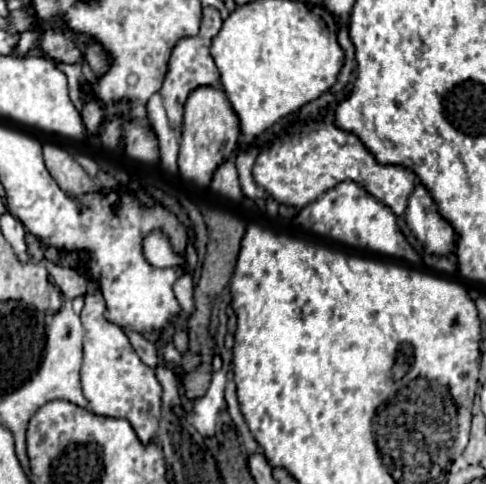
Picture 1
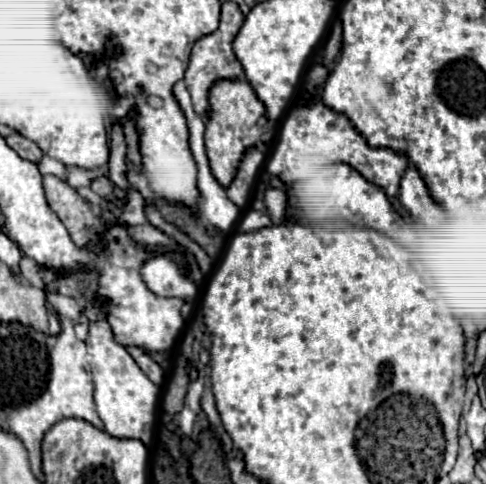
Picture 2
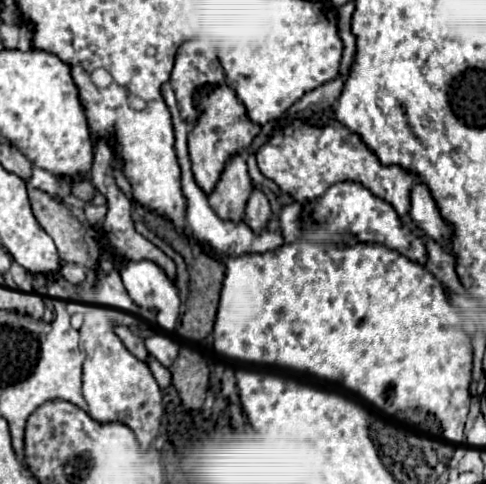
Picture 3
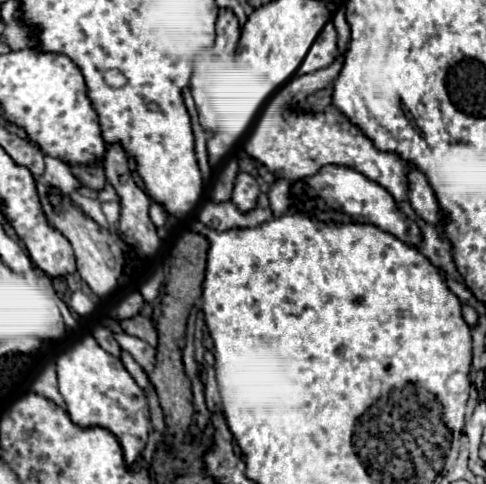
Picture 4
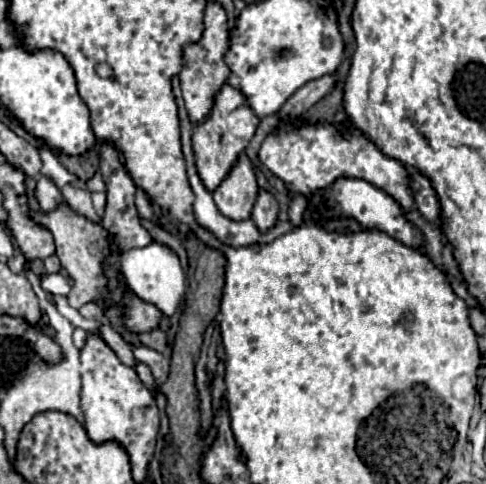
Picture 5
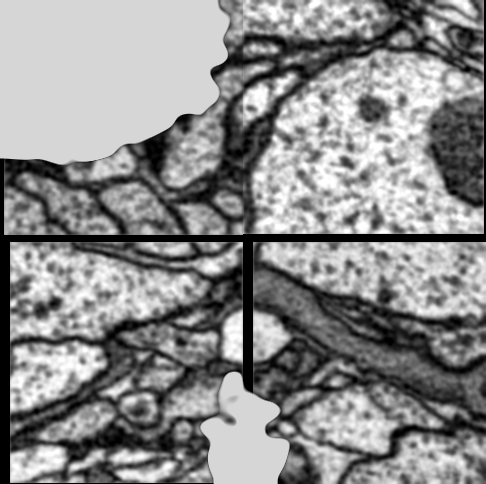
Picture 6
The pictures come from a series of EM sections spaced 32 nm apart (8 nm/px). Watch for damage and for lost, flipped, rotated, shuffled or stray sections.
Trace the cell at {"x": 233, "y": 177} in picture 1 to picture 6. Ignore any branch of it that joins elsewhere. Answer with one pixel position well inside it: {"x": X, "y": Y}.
{"x": 205, "y": 226}

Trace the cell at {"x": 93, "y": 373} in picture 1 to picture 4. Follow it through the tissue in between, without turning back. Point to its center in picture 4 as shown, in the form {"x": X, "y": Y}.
{"x": 100, "y": 392}

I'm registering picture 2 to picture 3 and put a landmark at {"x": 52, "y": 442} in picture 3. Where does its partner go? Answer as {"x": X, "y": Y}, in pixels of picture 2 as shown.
{"x": 68, "y": 461}

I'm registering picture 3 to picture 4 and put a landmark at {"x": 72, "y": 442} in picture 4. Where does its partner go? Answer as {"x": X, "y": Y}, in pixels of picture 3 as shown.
{"x": 91, "y": 443}

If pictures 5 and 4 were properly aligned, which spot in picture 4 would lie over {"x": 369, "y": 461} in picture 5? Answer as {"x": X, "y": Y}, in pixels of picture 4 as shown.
{"x": 364, "y": 457}

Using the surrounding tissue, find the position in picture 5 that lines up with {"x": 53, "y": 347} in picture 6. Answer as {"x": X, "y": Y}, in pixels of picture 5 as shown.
{"x": 72, "y": 94}

